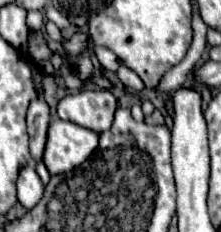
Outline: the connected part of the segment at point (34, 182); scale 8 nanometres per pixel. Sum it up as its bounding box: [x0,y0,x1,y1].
[17,164,43,210]

